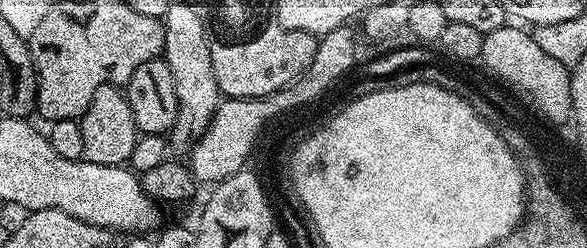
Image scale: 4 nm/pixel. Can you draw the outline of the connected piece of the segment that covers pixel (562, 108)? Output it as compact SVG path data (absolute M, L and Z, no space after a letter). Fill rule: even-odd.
M514 23L500 26L496 31L485 34L482 39L482 48L486 52L486 60L490 62L491 68L506 77L511 84L518 85L527 96L538 100L541 109L556 121L566 117L569 108L570 94L567 89L566 73L563 72L564 63L552 59L536 43L536 39L529 32L517 29L522 28Z

